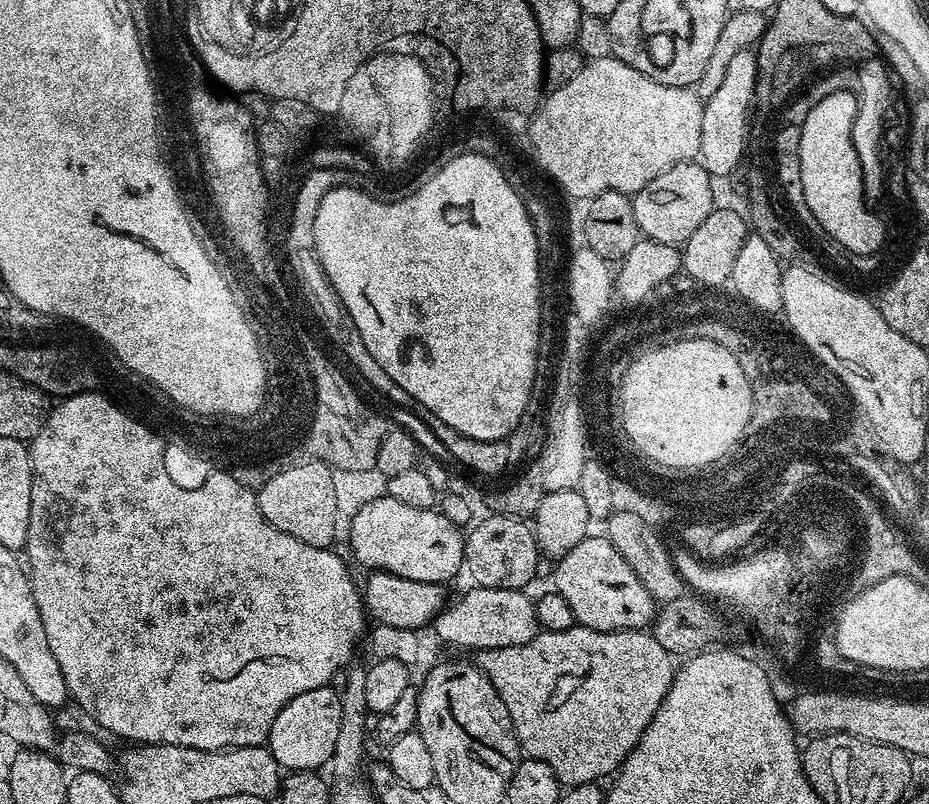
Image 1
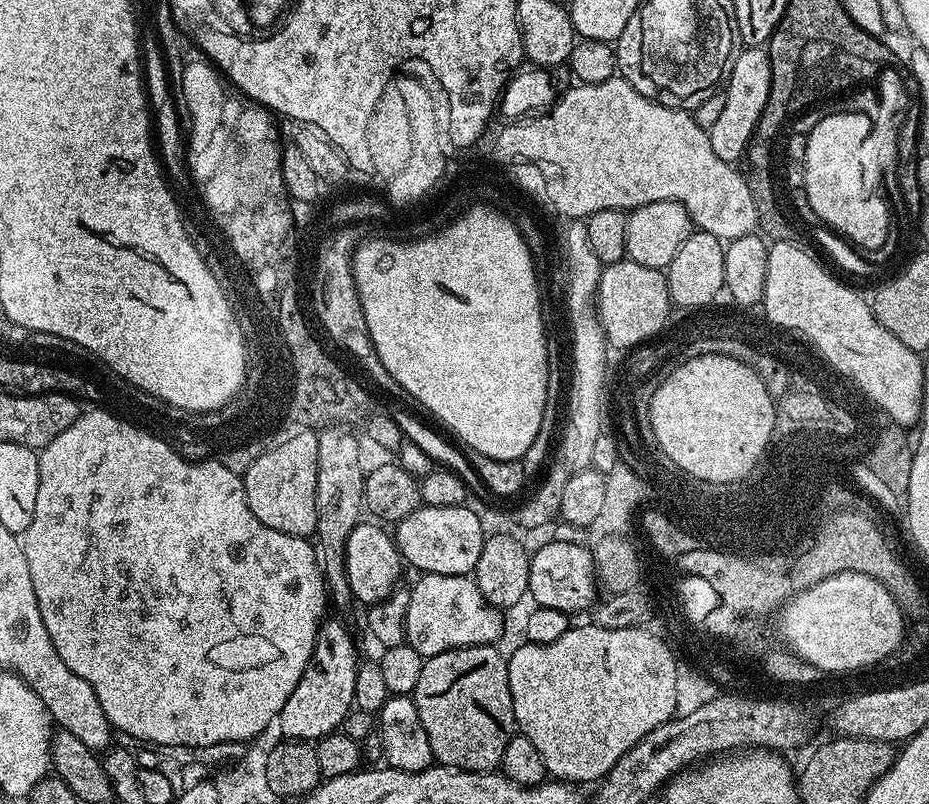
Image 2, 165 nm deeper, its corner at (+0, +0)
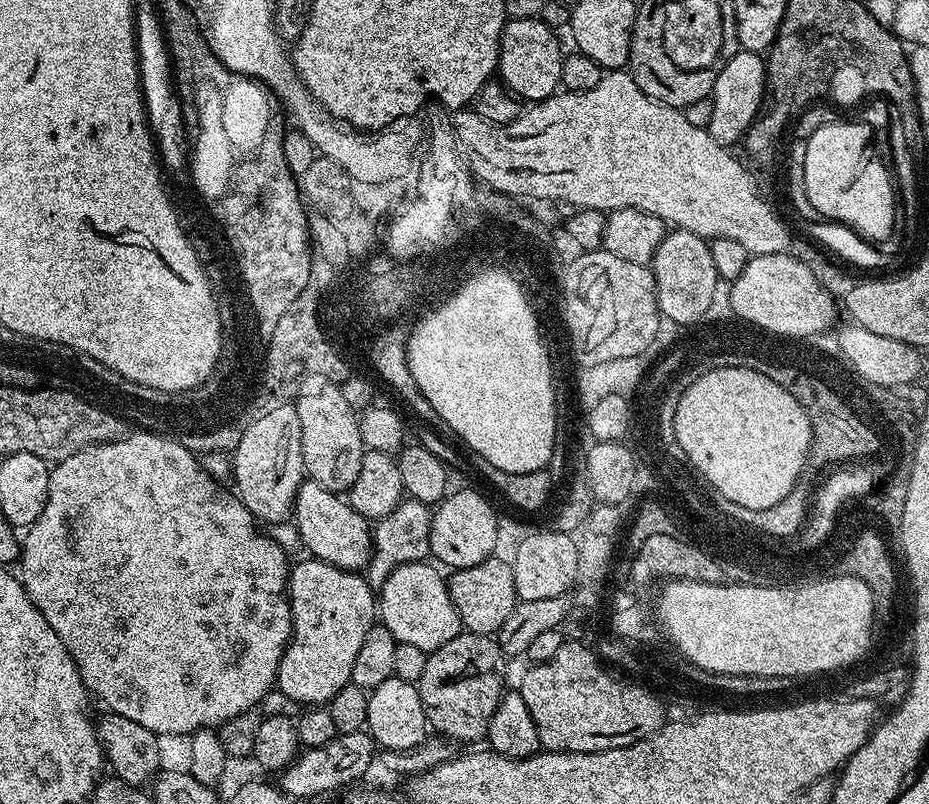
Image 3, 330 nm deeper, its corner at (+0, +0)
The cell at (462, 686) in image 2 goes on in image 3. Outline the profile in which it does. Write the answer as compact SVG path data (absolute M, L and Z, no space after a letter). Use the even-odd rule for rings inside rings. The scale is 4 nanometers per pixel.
M467 630L461 631L460 634L456 635L454 638L450 639L448 642L444 643L433 652L428 653L428 661L426 662L426 670L422 670L422 678L418 685L420 689L420 697L422 698L422 706L426 710L426 718L428 719L429 729L433 733L439 734L441 737L447 738L449 741L457 742L456 740L461 740L462 743L468 744L464 746L472 746L475 740L483 741L488 735L488 727L490 726L490 718L494 714L494 710L498 706L498 702L503 698L506 691L504 684L503 672L504 665L502 663L503 652L500 648L499 641L488 635L487 633L470 632Z

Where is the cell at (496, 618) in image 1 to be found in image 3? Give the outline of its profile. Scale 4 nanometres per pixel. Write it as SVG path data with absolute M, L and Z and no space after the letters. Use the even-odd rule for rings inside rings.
M410 562L406 566L398 566L398 570L394 570L394 574L390 574L390 578L386 578L386 582L378 589L379 623L384 624L386 630L390 630L390 634L394 634L397 644L418 646L418 650L429 653L438 650L444 643L461 633L460 615L448 593L445 577L440 577L439 571L441 572L441 569L432 562Z

